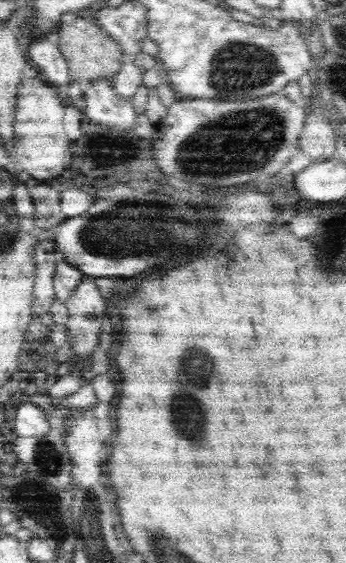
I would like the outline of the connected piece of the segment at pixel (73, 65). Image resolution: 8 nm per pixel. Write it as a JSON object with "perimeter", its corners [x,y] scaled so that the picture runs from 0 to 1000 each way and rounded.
{"perimeter":[[[223,30],[208,44],[179,41],[168,46],[171,87],[191,105],[205,139],[220,142],[324,140],[344,130],[367,101],[347,80],[301,57],[275,37]]]}

